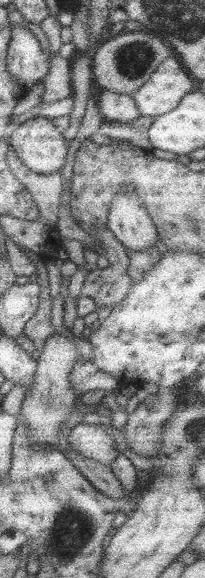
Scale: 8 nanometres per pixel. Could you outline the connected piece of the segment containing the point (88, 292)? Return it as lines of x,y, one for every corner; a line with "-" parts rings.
97,228
97,239
105,252
106,268
88,271
84,277
79,296
93,299
94,306
111,307
123,300
129,292
131,277
127,275
128,255
115,236
107,229

